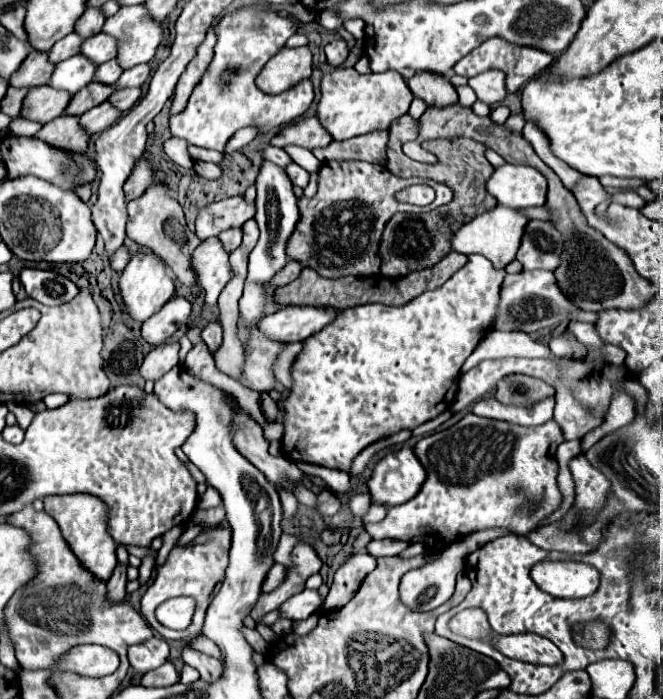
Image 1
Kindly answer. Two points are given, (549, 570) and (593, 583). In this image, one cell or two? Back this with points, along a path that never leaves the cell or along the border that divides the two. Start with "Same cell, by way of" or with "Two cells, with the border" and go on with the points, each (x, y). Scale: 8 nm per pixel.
Same cell, by way of (571, 576)

